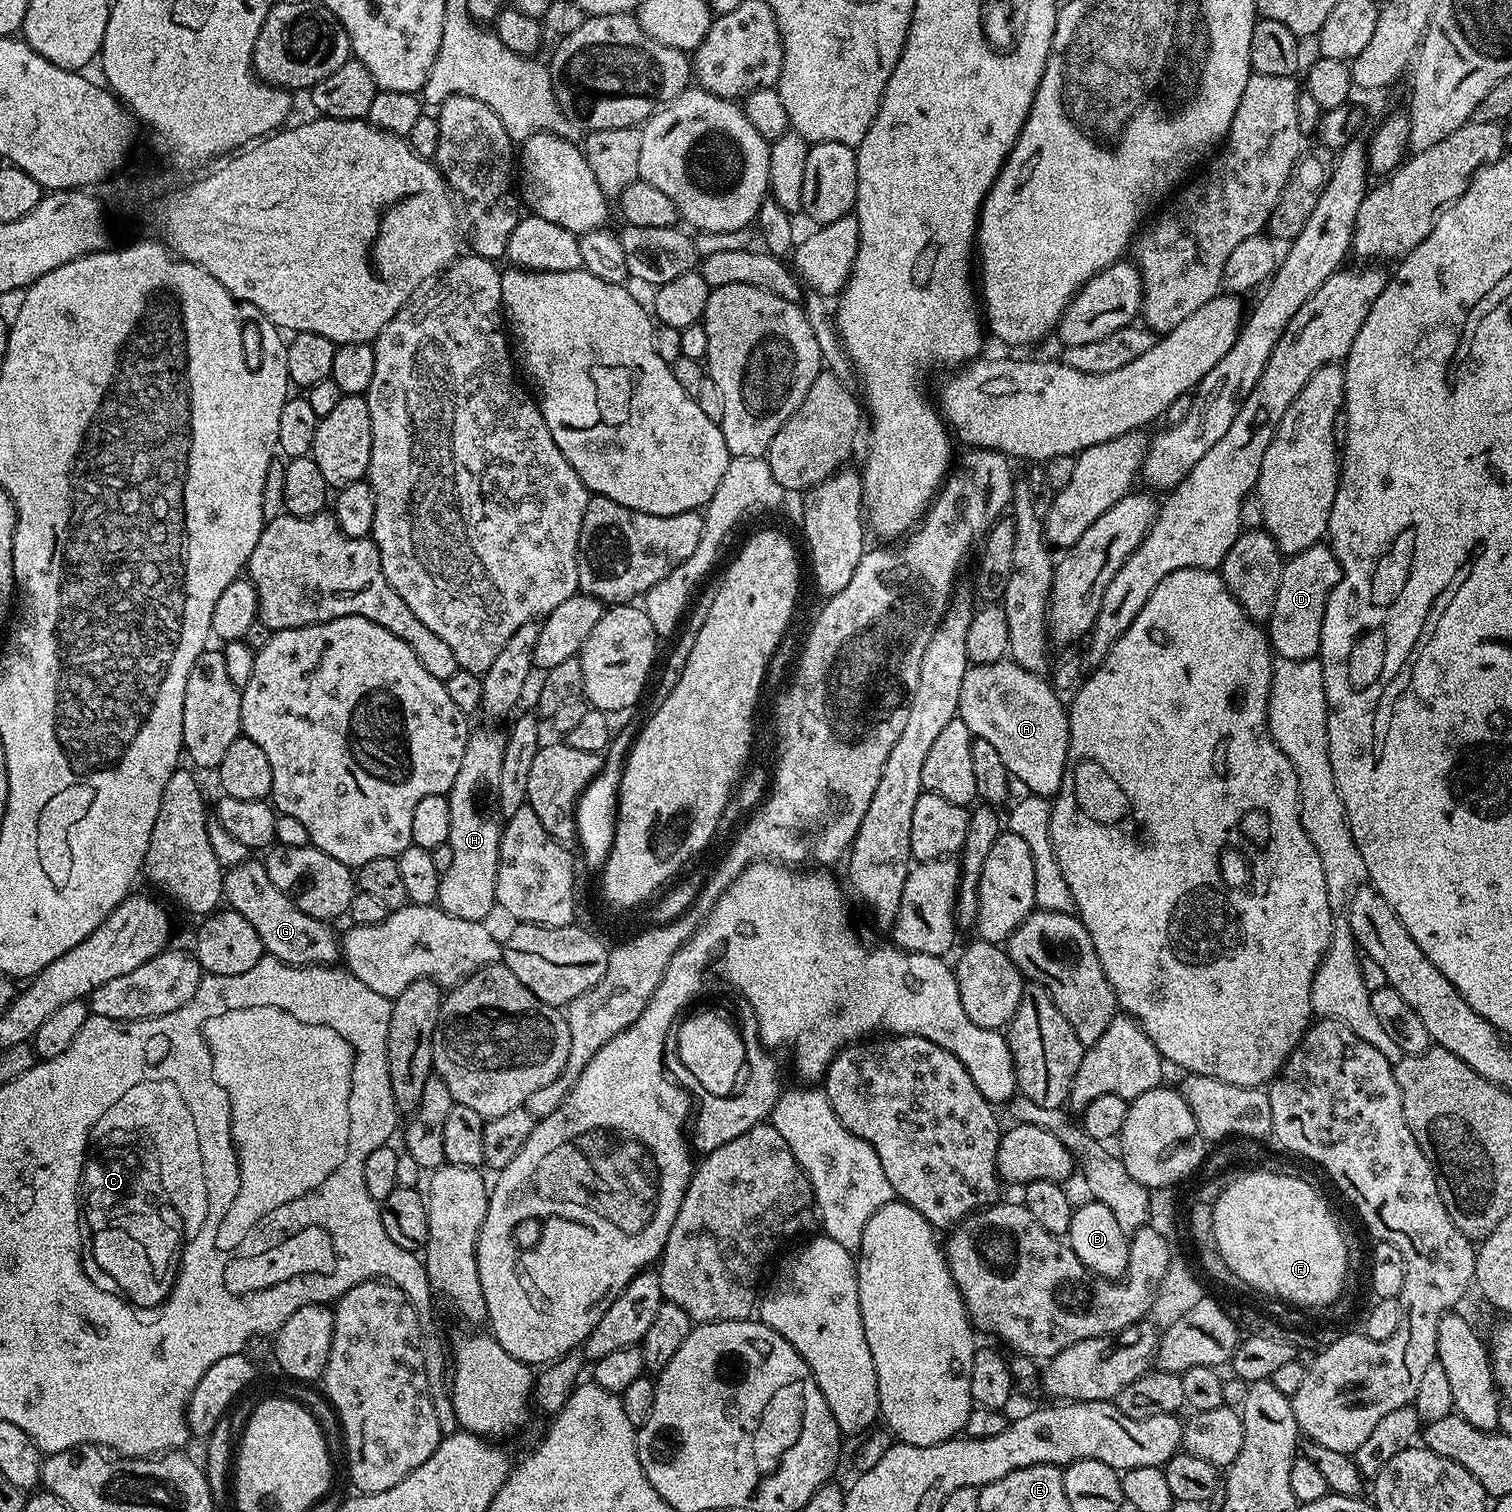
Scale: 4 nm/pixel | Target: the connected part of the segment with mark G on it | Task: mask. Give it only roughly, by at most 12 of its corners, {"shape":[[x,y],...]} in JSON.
{"shape":[[259,859],[227,869],[223,899],[267,955],[332,966],[342,940],[302,914]]}

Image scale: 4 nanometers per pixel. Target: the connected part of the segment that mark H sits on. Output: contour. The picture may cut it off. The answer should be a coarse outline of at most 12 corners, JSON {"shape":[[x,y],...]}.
{"shape":[[468,733],[447,792],[436,904],[487,921],[496,903],[506,735]]}

